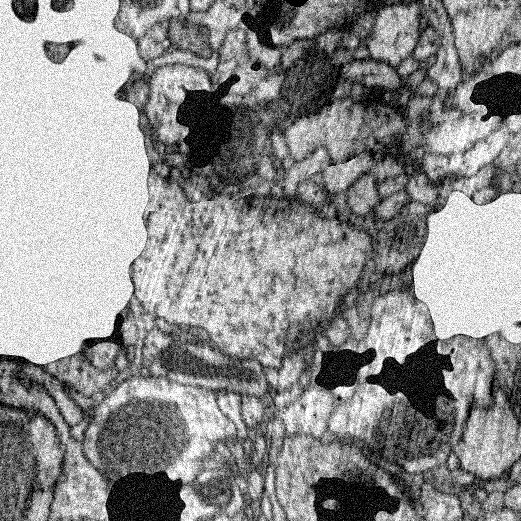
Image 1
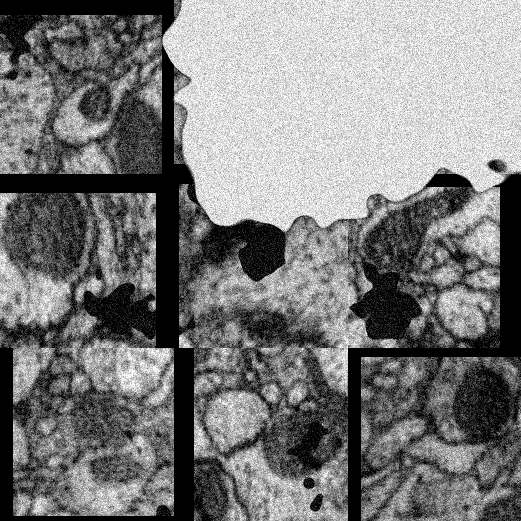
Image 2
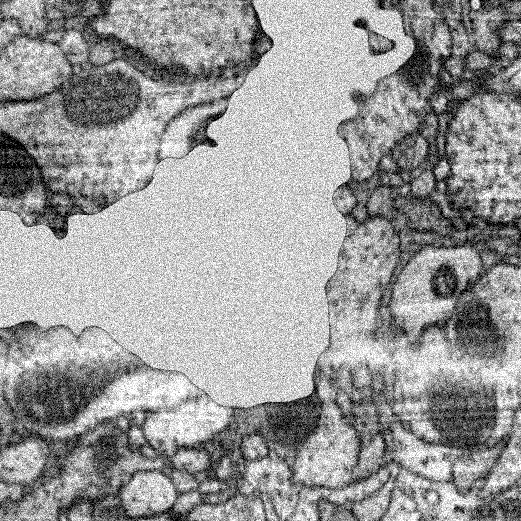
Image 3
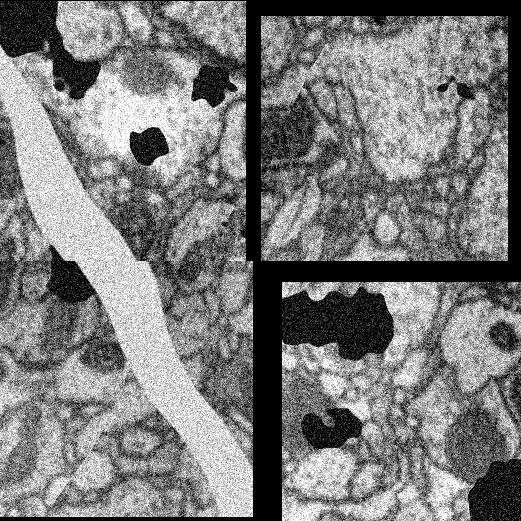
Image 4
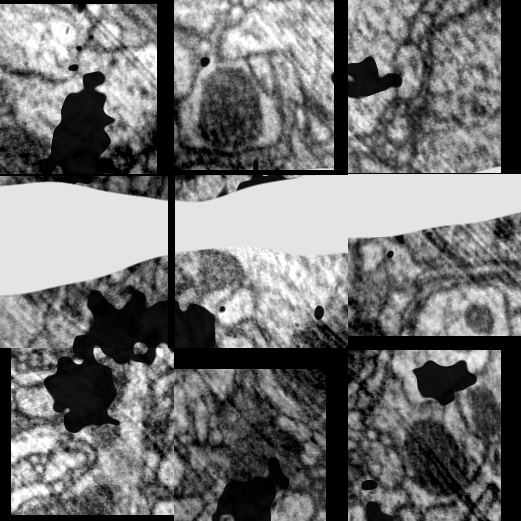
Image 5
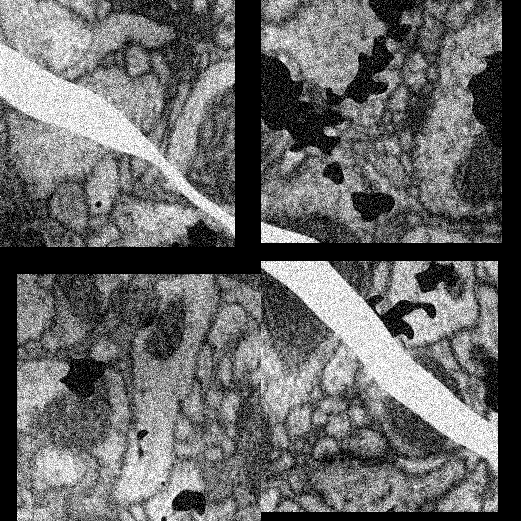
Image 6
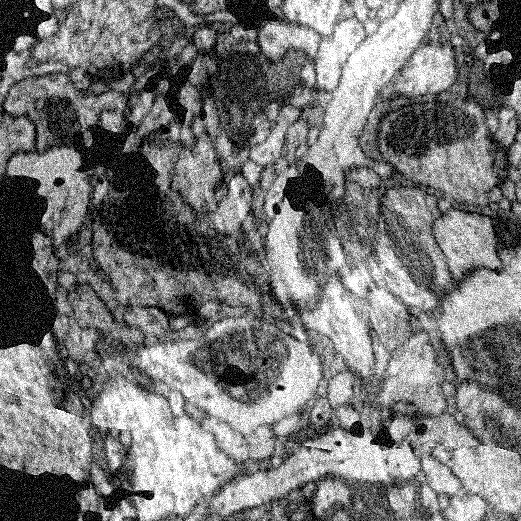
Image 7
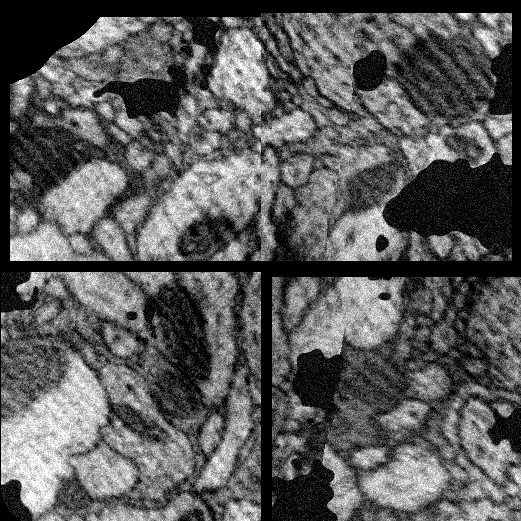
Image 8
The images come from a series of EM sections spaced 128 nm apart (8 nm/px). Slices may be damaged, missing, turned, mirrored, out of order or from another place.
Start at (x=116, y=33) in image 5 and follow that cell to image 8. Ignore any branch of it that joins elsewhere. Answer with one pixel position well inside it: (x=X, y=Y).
(x=192, y=299)

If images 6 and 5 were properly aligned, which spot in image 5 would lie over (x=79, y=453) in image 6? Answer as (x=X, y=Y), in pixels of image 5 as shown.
(x=95, y=444)

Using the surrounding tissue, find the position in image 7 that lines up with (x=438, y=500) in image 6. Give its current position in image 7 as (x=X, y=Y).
(x=48, y=28)

